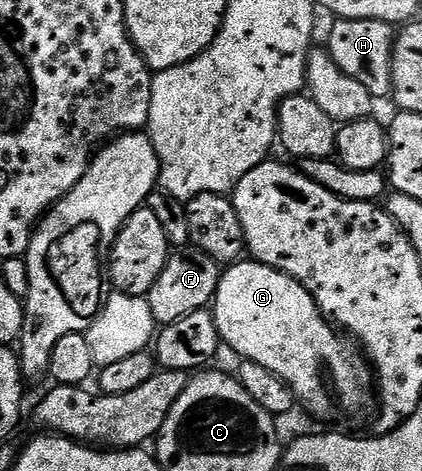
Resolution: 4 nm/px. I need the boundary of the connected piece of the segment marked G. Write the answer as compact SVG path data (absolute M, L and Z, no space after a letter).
M239 261L231 263L221 272L218 288L214 294L214 302L212 304L212 314L216 321L216 329L218 330L219 340L223 344L226 343L235 351L236 354L242 355L243 360L255 363L256 365L264 365L264 369L268 369L272 373L276 373L276 377L280 377L292 389L295 400L299 404L302 403L315 415L318 419L362 419L370 411L370 406L375 406L376 395L372 390L372 367L368 362L367 356L360 350L357 342L351 341L345 334L339 333L334 324L323 315L321 309L316 305L316 301L311 297L310 291L304 289L304 285L300 285L300 281L296 281L292 277L288 277L283 271L272 269L263 263L253 261Z

